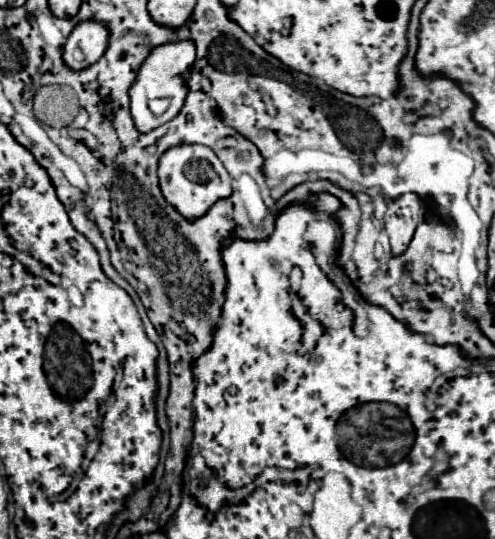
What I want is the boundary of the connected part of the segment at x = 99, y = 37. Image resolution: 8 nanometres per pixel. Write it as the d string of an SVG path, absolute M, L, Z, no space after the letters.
M83 20L69 34L63 46L63 60L73 70L95 64L109 46L109 28L105 22Z

